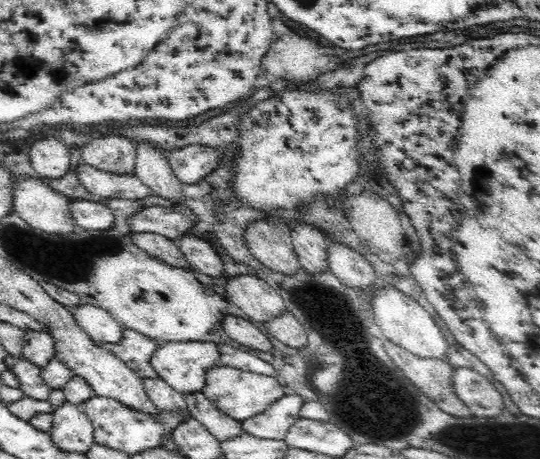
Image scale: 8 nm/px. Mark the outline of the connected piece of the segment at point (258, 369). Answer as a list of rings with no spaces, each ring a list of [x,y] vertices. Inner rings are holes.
[[[221,344],[217,346],[221,352],[218,365],[226,365],[237,368],[238,370],[250,371],[253,373],[268,375],[278,379],[278,371],[272,365],[262,358],[239,350],[230,345]]]

